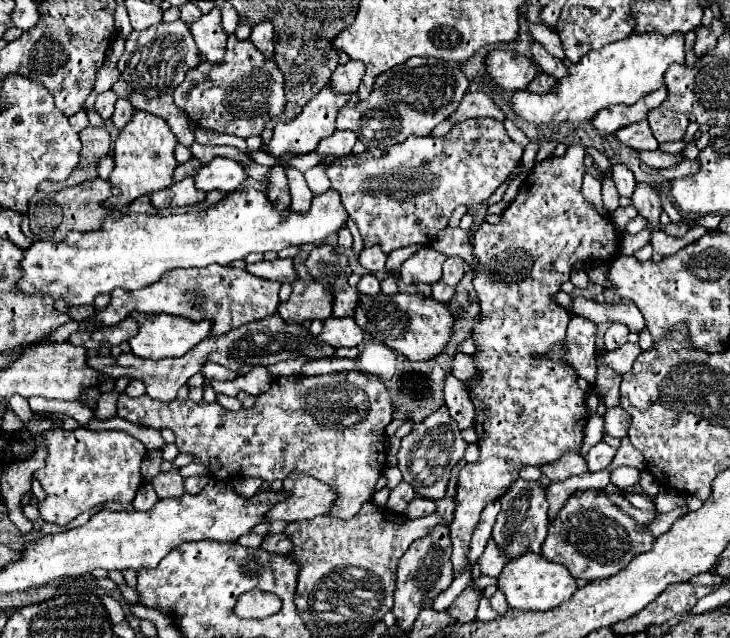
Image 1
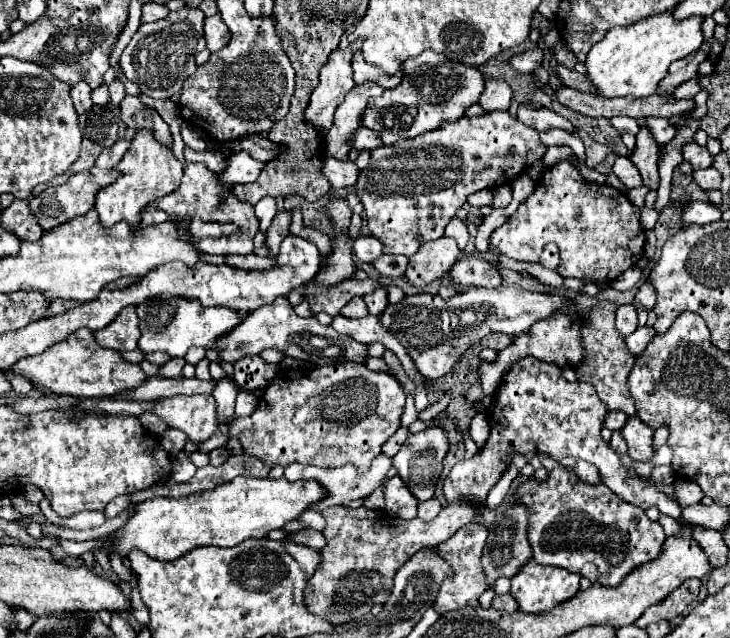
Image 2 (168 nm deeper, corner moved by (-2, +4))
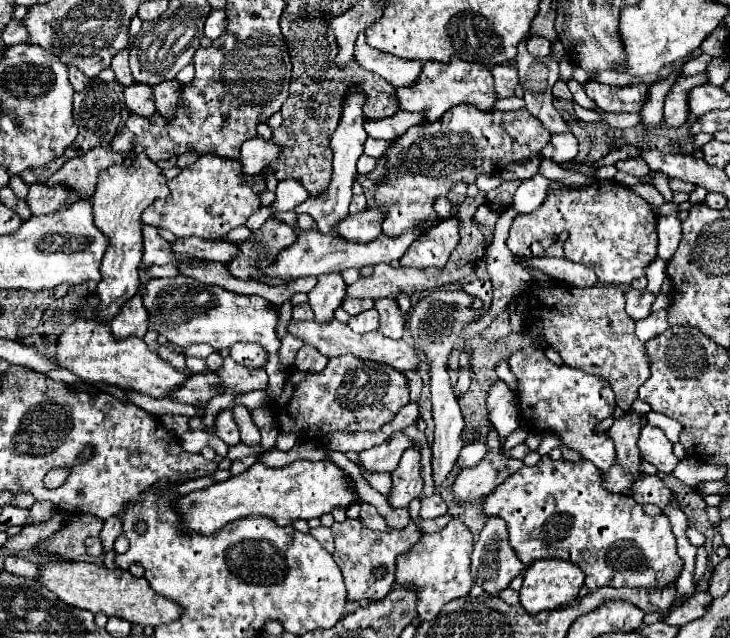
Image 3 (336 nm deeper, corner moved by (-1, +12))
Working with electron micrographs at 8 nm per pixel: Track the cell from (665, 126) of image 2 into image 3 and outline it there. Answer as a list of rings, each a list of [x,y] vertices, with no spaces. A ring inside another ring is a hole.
[[[701,72],[701,74],[695,74],[695,76],[683,76],[679,74],[677,76],[679,82],[675,82],[665,98],[665,124],[667,126],[683,126],[689,118],[689,104],[687,104],[687,98],[689,98],[689,92],[693,90],[693,86],[701,86],[701,84],[707,84],[709,82],[709,76],[707,72]]]

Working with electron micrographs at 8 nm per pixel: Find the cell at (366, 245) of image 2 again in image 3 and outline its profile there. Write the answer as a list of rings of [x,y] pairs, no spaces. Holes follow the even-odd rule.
[[[365,208],[357,214],[349,214],[343,218],[335,228],[337,234],[341,234],[345,240],[351,242],[371,242],[377,234],[381,234],[381,224],[385,220],[385,214],[381,208]]]

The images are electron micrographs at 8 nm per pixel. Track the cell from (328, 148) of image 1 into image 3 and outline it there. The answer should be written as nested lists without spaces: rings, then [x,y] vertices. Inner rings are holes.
[[[397,112],[395,116],[383,118],[383,120],[367,120],[365,122],[365,132],[371,138],[383,138],[383,140],[397,140],[399,136],[403,136],[409,128],[419,126],[425,122],[423,114],[415,114],[415,112]]]

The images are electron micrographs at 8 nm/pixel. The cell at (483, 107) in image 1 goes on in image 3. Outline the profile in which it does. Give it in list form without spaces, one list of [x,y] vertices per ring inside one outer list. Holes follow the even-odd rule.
[[[503,64],[503,66],[493,66],[491,72],[493,72],[493,78],[495,78],[495,90],[497,90],[499,98],[513,96],[513,90],[519,82],[517,70],[509,64]]]

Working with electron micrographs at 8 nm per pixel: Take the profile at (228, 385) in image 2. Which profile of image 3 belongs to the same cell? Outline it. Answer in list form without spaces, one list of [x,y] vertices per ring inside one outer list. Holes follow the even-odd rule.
[[[221,410],[215,418],[215,426],[217,426],[217,436],[227,444],[227,446],[237,446],[241,444],[241,436],[239,436],[239,428],[233,420],[233,414],[229,410]]]

